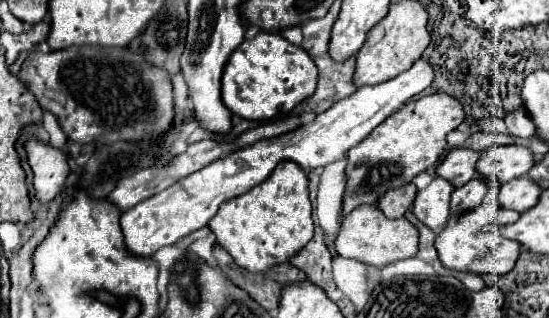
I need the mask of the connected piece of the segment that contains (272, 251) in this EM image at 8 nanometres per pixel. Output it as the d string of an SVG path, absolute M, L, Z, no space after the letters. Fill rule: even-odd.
M290 161L280 163L274 169L270 179L266 179L264 183L250 189L250 193L234 197L234 201L232 199L226 201L218 209L214 219L210 219L208 227L216 235L216 243L232 255L234 263L238 267L250 271L250 273L266 273L278 263L288 263L302 247L306 247L306 243L314 235L312 205L310 205L310 197L308 197L308 175L306 175L306 171L302 171L296 163L290 163Z

